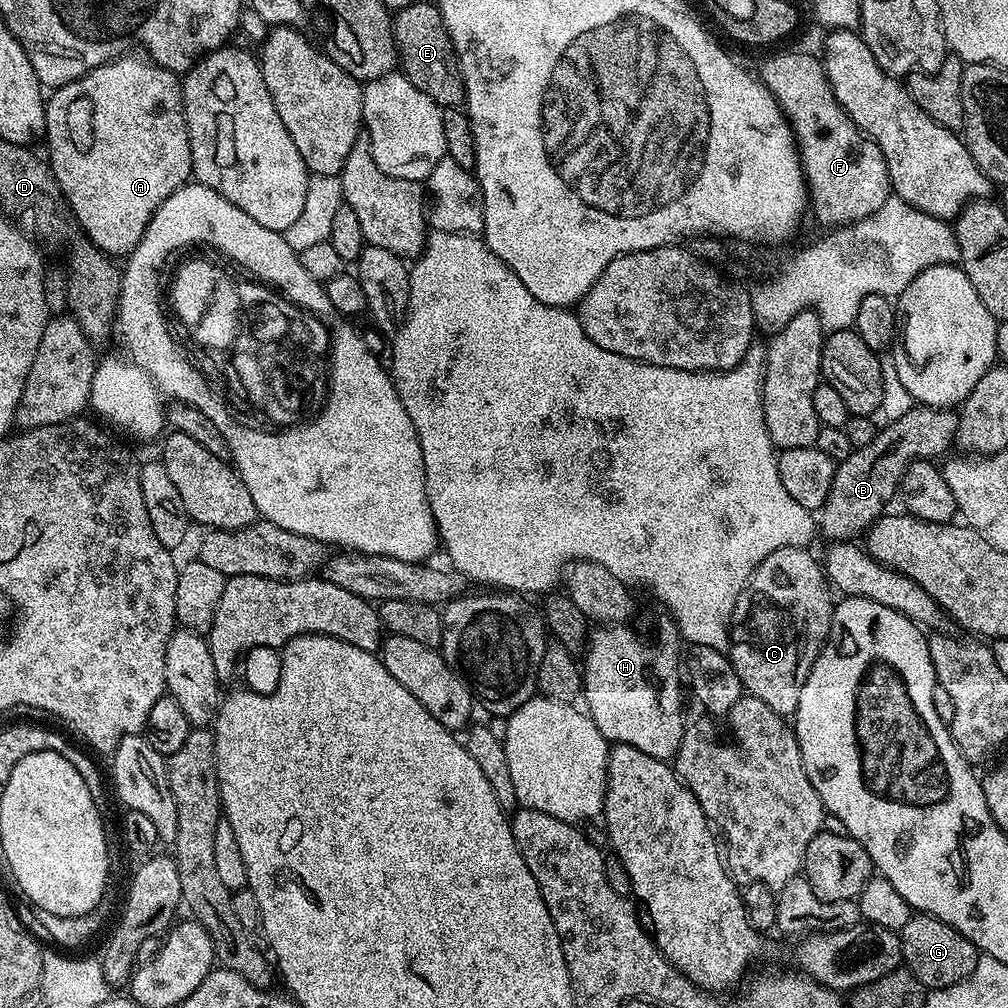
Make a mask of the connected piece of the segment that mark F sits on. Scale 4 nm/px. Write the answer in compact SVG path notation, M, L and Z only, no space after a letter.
M780 52L761 66L758 76L780 103L796 136L800 165L808 181L811 215L816 215L818 223L831 226L851 226L873 216L892 192L886 158L834 98L821 57L808 52Z

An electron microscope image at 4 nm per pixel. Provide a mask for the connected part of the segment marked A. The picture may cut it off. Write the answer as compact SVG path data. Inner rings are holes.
M136 54L110 60L74 82L55 89L47 97L44 110L44 130L48 140L46 160L56 185L81 233L113 258L126 258L132 253L134 246L142 242L146 226L150 218L154 218L158 206L162 206L174 190L189 183L192 176L181 77L143 55L132 55Z

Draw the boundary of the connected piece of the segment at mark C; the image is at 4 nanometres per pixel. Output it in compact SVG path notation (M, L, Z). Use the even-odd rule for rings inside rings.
M783 548L774 550L753 571L746 588L749 593L753 592L760 600L773 604L776 609L772 616L748 616L752 604L747 595L737 598L732 611L732 623L728 638L727 656L732 660L734 670L737 671L741 680L743 691L747 695L758 698L770 706L779 716L788 718L795 713L798 706L798 698L802 698L802 686L818 658L818 654L828 641L828 631L832 625L832 609L834 607L833 589L828 583L828 577L819 559L811 556L808 548Z

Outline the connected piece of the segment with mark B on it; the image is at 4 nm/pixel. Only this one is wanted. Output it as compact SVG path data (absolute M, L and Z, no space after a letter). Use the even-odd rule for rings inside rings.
M913 406L902 418L887 421L874 442L853 448L849 457L836 465L830 494L818 510L818 532L828 542L852 542L863 537L878 517L885 515L892 495L897 495L904 473L921 458L936 458L955 439L959 415L951 408Z

